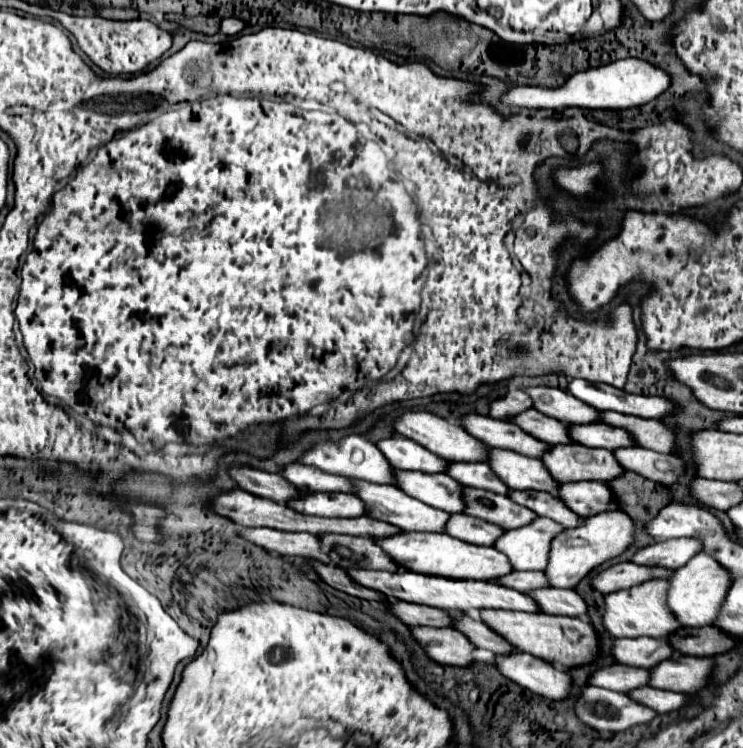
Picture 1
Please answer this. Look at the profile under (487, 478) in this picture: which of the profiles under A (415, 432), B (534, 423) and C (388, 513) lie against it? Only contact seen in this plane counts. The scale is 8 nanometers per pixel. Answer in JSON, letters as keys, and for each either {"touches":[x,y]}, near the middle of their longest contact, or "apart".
{"A":{"touches":[465,461]},"B":"apart","C":"apart"}

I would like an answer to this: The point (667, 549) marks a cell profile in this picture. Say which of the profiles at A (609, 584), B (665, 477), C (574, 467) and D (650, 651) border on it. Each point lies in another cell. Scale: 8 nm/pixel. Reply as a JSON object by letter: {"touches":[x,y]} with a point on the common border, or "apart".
{"A":{"touches":[650,566]},"B":"apart","C":"apart","D":"apart"}

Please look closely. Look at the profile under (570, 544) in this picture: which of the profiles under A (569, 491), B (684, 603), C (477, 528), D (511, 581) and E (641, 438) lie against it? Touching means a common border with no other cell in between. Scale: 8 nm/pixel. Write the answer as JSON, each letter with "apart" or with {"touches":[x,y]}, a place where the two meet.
{"A":{"touches":[599,511]},"B":"apart","C":"apart","D":{"touches":[545,577]},"E":"apart"}

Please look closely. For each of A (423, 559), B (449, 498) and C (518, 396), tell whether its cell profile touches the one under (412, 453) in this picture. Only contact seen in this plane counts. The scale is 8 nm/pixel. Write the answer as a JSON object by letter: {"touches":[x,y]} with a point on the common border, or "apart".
{"A":"apart","B":{"touches":[417,471]},"C":"apart"}

